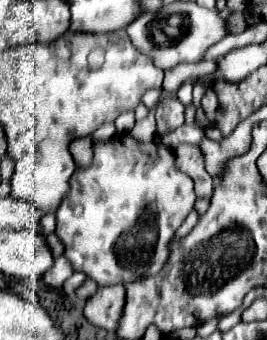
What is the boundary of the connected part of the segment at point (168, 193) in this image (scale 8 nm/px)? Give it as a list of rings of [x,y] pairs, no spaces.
[[[116,133],[110,139],[106,139],[106,141],[94,141],[92,149],[94,149],[92,165],[90,167],[76,167],[74,175],[70,177],[70,191],[68,191],[68,195],[64,197],[64,201],[60,203],[60,207],[56,211],[56,231],[54,233],[58,235],[58,239],[64,245],[64,257],[70,261],[74,271],[84,273],[88,279],[96,281],[100,287],[104,287],[104,285],[118,285],[118,283],[124,285],[124,283],[132,283],[132,281],[138,281],[138,279],[144,279],[144,277],[152,277],[168,261],[170,243],[172,243],[178,227],[184,223],[186,215],[194,209],[194,201],[196,201],[194,181],[186,173],[176,169],[176,159],[174,159],[176,155],[174,155],[174,151],[168,149],[166,145],[162,145],[162,143],[142,143],[142,141],[136,141],[128,133]]]

